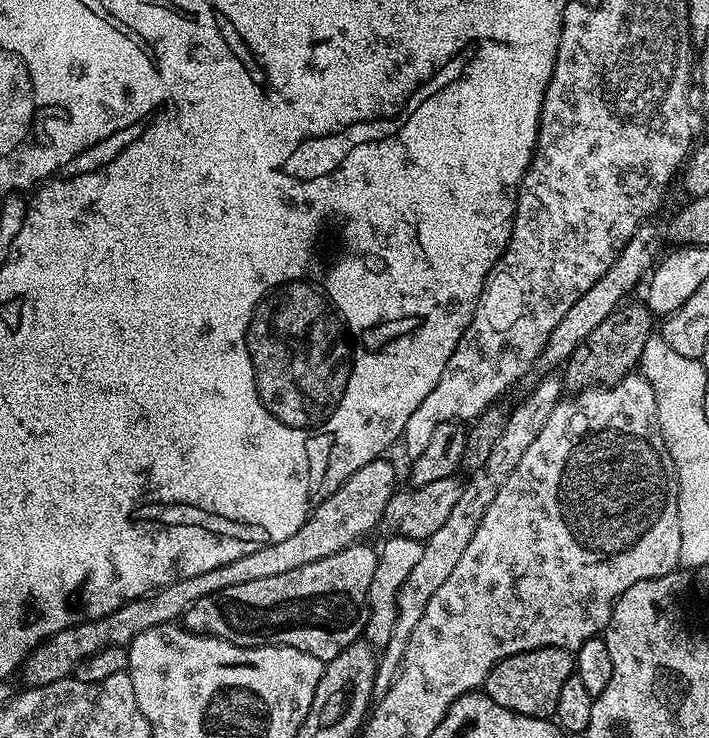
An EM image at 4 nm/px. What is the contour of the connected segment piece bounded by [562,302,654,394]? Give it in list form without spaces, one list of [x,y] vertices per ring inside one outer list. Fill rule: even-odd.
[[[625,302],[613,310],[591,334],[576,347],[572,357],[566,361],[562,370],[562,384],[569,393],[583,392],[585,388],[598,388],[617,384],[622,378],[633,375],[634,369],[646,350],[646,342],[654,335],[654,317],[647,303],[631,304]]]

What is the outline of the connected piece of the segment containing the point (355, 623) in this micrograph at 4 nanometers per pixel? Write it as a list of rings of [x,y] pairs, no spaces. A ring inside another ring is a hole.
[[[357,542],[338,554],[330,554],[330,558],[290,570],[290,574],[242,582],[242,586],[226,586],[226,590],[198,598],[184,612],[183,627],[199,636],[216,636],[243,648],[281,644],[330,661],[363,637],[376,554],[377,549],[368,542]]]

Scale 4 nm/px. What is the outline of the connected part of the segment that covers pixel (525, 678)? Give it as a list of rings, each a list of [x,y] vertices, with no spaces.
[[[535,648],[529,652],[514,654],[494,665],[484,679],[482,691],[506,710],[547,720],[555,717],[562,686],[566,683],[566,678],[573,675],[574,656],[569,649]]]

